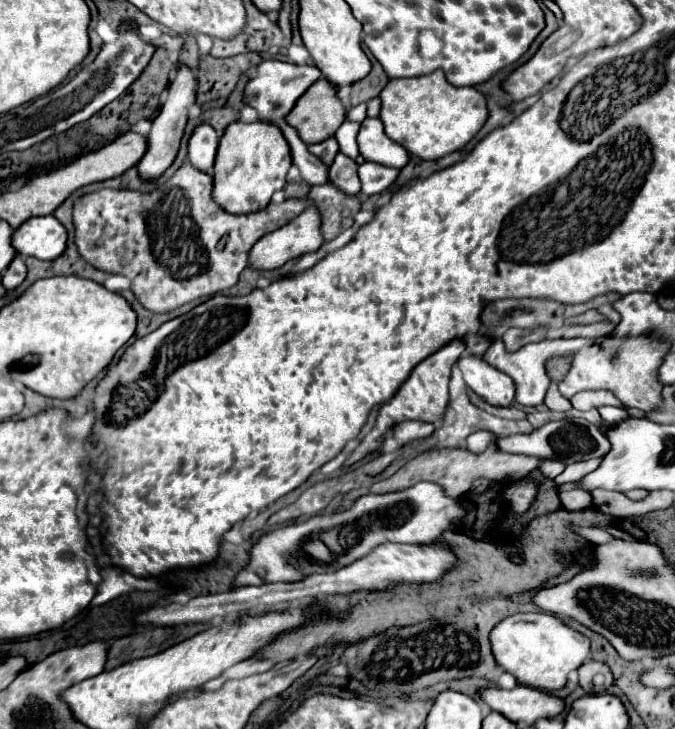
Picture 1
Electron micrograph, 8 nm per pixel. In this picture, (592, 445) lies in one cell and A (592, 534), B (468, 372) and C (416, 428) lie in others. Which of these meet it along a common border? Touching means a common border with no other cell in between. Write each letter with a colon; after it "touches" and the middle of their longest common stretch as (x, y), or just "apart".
A: apart
B: apart
C: apart

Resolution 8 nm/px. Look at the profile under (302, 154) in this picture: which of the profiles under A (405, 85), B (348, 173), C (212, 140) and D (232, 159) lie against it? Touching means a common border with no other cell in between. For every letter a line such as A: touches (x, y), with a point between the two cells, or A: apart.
A: apart
B: touches (328, 173)
C: apart
D: touches (288, 146)

